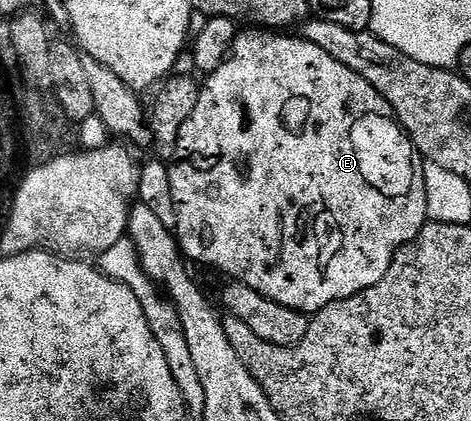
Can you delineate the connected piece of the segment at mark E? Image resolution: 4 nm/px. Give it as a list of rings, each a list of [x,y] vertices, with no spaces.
[[[249,27],[238,32],[228,57],[214,73],[204,78],[199,103],[195,103],[191,119],[183,123],[172,162],[174,165],[169,169],[169,193],[177,204],[177,243],[190,262],[210,265],[226,273],[226,278],[242,281],[247,287],[259,291],[259,295],[275,303],[283,303],[283,307],[312,315],[331,303],[359,295],[367,291],[367,287],[375,287],[375,283],[385,278],[395,254],[415,240],[421,228],[427,224],[427,187],[425,167],[413,140],[401,128],[396,117],[379,113],[379,109],[389,106],[383,95],[379,95],[379,91],[371,91],[371,83],[363,83],[363,75],[327,55],[323,47],[317,47],[300,35],[289,36],[293,35],[264,27]]]

